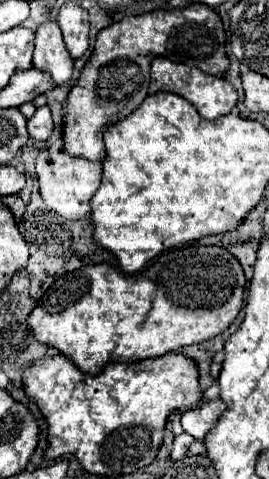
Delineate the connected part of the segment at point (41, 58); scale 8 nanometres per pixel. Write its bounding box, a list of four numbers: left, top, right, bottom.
[33,22,73,86]

